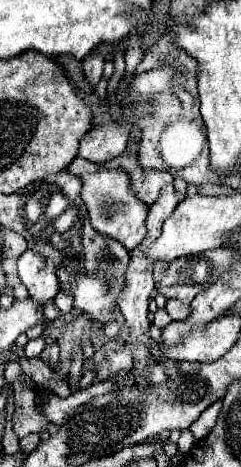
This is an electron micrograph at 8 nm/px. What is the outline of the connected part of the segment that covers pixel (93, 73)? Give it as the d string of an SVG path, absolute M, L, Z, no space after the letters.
M90 54L86 60L84 60L84 74L86 74L86 80L90 84L98 84L100 78L102 78L102 66L104 66L104 58L102 54Z

